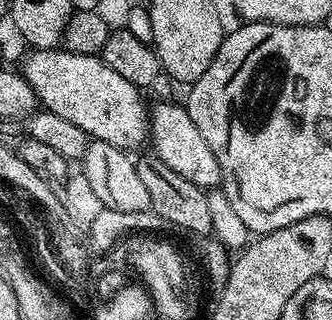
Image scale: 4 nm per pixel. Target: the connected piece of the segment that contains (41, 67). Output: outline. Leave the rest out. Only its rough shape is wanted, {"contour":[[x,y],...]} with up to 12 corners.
{"contour":[[34,49],[45,110],[91,139],[147,142],[143,92],[101,57]]}

